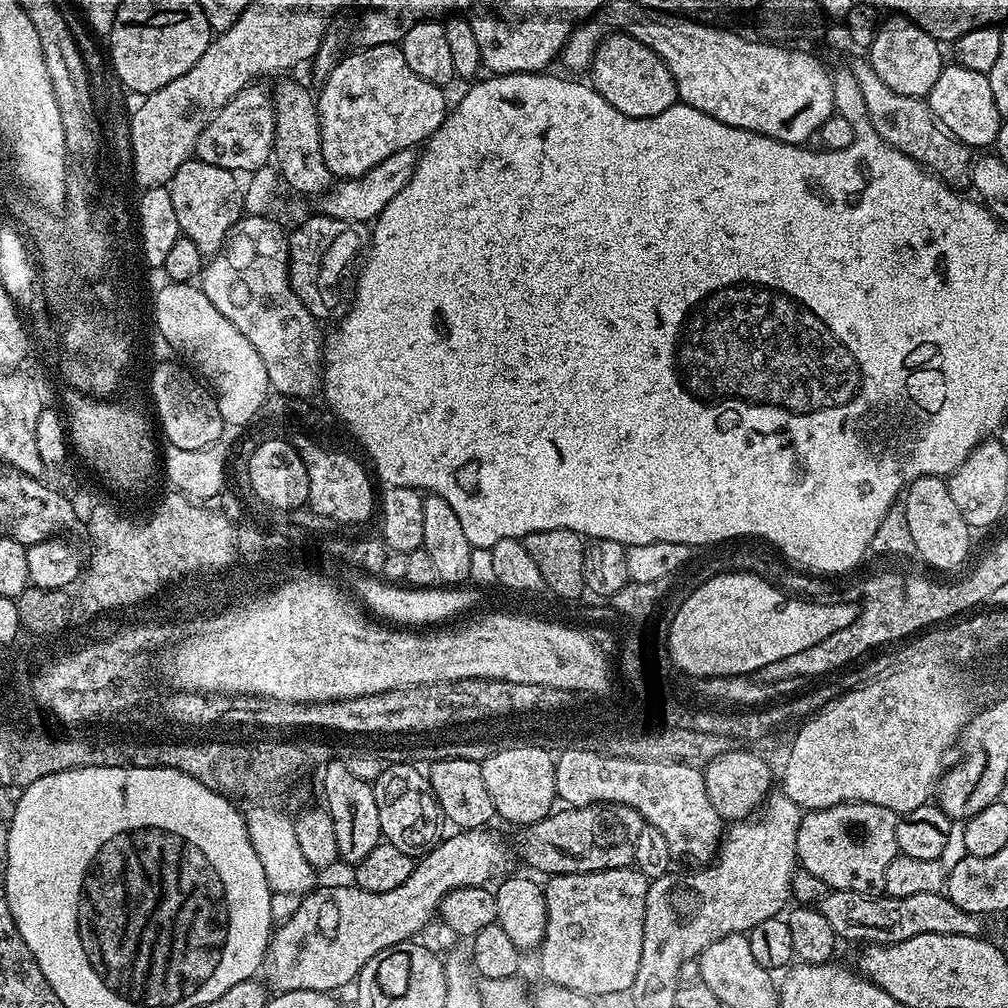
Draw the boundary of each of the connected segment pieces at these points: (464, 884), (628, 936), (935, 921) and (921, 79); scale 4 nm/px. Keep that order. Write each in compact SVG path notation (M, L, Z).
M479 828L456 830L452 833L453 836L445 835L439 843L429 847L423 853L425 856L415 861L410 878L406 878L406 882L402 882L402 886L397 886L394 890L367 892L355 886L347 888L346 885L340 884L337 888L320 886L307 893L290 919L283 921L271 933L268 952L262 965L262 976L264 974L267 987L276 988L272 990L277 993L294 990L335 993L335 988L340 988L343 984L350 983L356 975L361 975L366 962L370 962L374 954L395 944L411 941L415 937L412 935L422 931L427 926L428 919L437 915L440 903L448 892L459 888L479 888L487 885L491 876L499 874L500 867L508 860L508 852L498 837Z
M619 868L586 874L562 874L546 880L547 935L542 943L544 972L553 983L579 990L627 990L642 958L642 926L650 880L639 868Z
M829 890L819 901L818 909L825 916L841 941L861 940L861 945L893 944L918 938L918 934L977 935L977 917L963 912L939 891L910 894L910 898L894 898L883 894L865 894L847 890Z
M907 18L888 19L881 23L870 49L870 55L872 55L870 63L874 74L878 74L878 78L882 78L882 82L886 82L886 86L890 86L890 90L894 90L898 94L927 97L928 91L934 86L934 82L938 82L938 74L942 74L942 70L946 67L946 56L944 60L943 54L940 53L941 45L936 37L930 35L925 28L918 27Z

